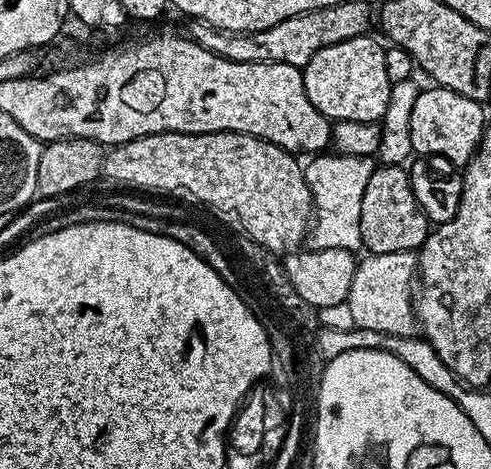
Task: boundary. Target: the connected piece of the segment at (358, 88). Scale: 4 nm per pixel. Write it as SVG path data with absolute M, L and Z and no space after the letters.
M373 35L347 39L343 43L323 47L323 51L311 55L309 62L303 66L303 76L307 99L330 122L380 122L387 111L392 84L387 75L385 49Z

